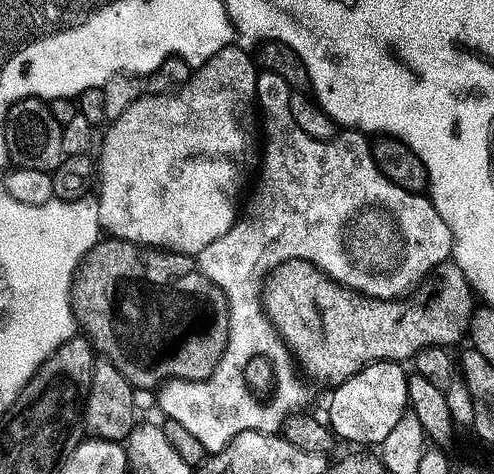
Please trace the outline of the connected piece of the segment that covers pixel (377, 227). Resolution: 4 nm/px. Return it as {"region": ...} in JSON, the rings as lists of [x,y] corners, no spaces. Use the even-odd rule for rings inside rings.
{"region":[[[263,71],[256,92],[260,97],[261,115],[262,112],[264,114],[262,130],[265,130],[267,140],[258,184],[252,198],[246,202],[246,217],[243,215],[230,232],[196,258],[203,276],[227,296],[230,338],[226,354],[207,379],[169,380],[158,392],[160,408],[165,412],[163,415],[186,426],[186,430],[190,430],[190,434],[194,434],[194,438],[206,446],[211,455],[224,450],[238,434],[277,433],[289,416],[308,408],[310,386],[302,376],[298,376],[300,370],[295,356],[277,334],[263,303],[266,279],[274,269],[290,261],[307,261],[337,284],[343,284],[361,296],[403,300],[417,291],[455,253],[453,232],[438,214],[435,204],[425,195],[398,187],[382,173],[373,156],[371,141],[365,133],[350,130],[329,141],[311,138],[294,119],[293,89],[276,73]],[[256,360],[266,360],[274,376],[274,398],[272,404],[266,406],[252,394],[248,384],[247,373]]]}

